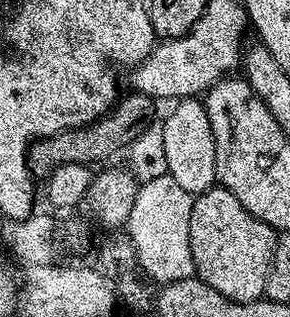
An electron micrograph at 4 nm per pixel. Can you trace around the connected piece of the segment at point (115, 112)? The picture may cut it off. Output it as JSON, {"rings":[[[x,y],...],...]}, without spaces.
{"rings":[[[138,93],[130,94],[131,95],[125,96],[124,99],[122,96],[108,114],[96,119],[95,122],[90,123],[88,127],[76,127],[74,129],[60,131],[58,135],[50,136],[49,141],[40,142],[29,155],[29,166],[32,172],[39,173],[39,171],[43,171],[42,173],[47,173],[58,167],[60,163],[76,163],[82,167],[96,165],[95,163],[99,162],[99,164],[102,164],[104,161],[107,161],[102,161],[102,159],[107,159],[110,155],[117,154],[118,151],[121,151],[121,153],[126,152],[131,143],[139,138],[146,129],[147,124],[154,120],[157,115],[157,113],[155,113],[155,107],[157,107],[156,100],[151,99],[147,95]]]}

